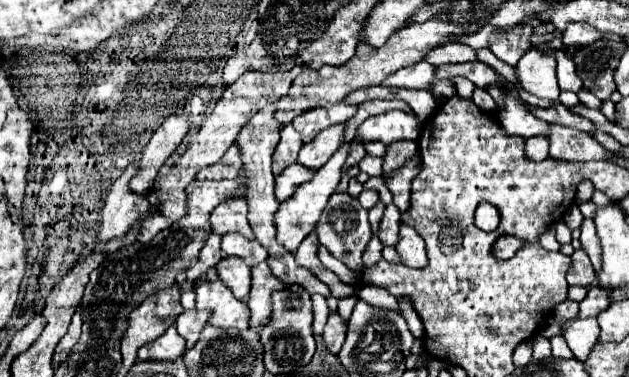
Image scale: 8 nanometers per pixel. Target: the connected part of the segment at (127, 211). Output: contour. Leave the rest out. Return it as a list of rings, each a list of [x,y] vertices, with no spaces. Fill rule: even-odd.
[[[131,162],[125,172],[115,180],[105,208],[101,212],[101,230],[97,242],[107,242],[111,238],[123,238],[135,220],[149,216],[149,200],[143,194],[131,194],[129,182],[137,174],[137,162]]]

